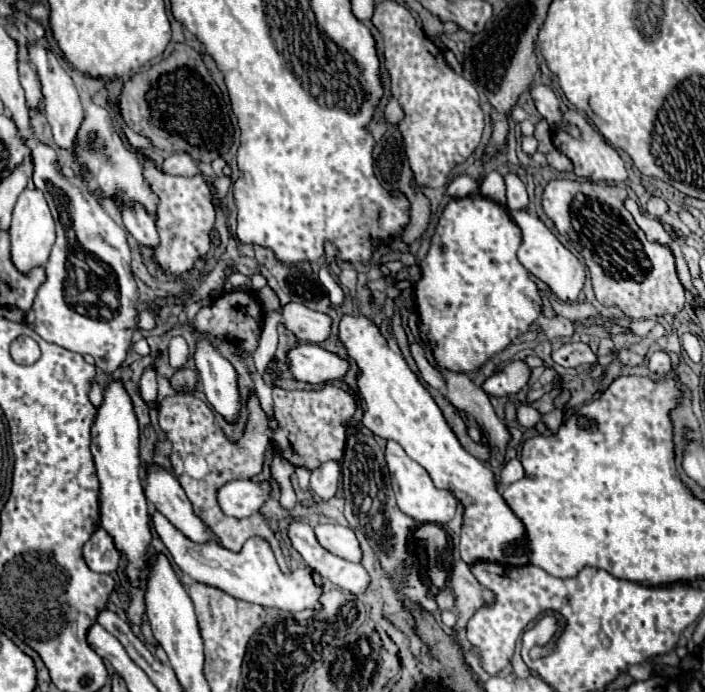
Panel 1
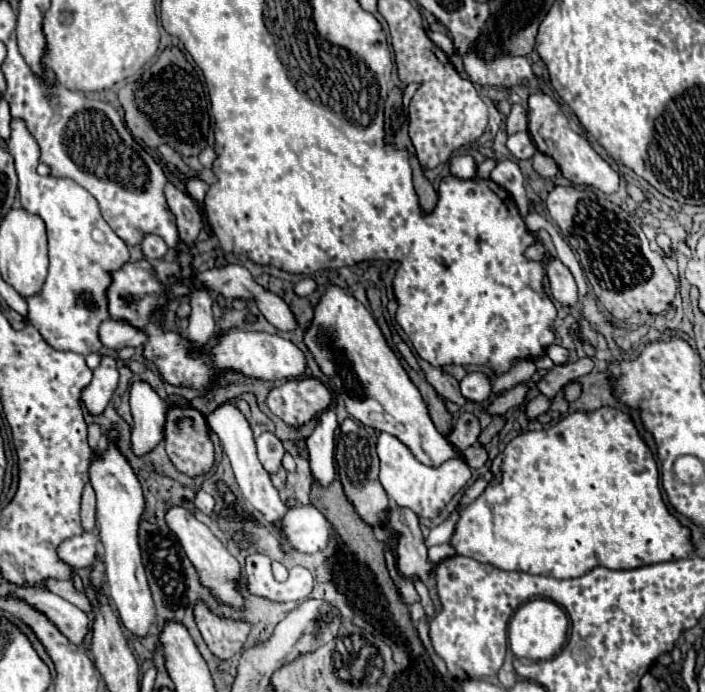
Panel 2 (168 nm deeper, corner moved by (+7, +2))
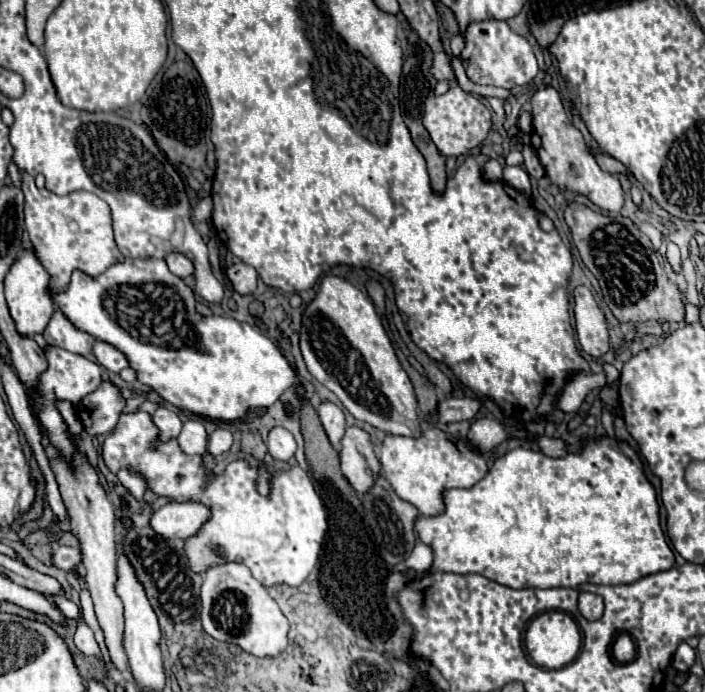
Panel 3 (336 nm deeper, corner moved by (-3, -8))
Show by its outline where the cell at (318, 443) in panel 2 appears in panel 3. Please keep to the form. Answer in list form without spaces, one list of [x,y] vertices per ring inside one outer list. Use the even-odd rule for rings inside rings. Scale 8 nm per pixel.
[[[322,401],[318,405],[318,415],[320,415],[320,421],[322,421],[324,429],[326,429],[326,435],[328,435],[330,443],[334,447],[338,447],[340,439],[344,435],[344,429],[346,429],[346,419],[344,419],[342,409],[336,403]]]

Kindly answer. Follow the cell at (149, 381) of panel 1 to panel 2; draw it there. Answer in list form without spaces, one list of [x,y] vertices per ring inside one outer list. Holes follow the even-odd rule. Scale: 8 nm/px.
[[[142,379],[130,385],[130,407],[134,417],[132,447],[136,455],[146,455],[164,437],[164,421],[168,403]]]

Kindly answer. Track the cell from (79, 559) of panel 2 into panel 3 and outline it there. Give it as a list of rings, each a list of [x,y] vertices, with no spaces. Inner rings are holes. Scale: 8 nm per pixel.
[[[54,545],[52,547],[52,565],[62,569],[62,571],[72,571],[82,563],[80,549],[76,547],[64,547],[64,545]]]

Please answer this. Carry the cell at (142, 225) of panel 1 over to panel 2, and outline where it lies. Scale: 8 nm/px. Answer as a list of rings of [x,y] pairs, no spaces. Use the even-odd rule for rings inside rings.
[[[144,235],[142,237],[142,243],[140,243],[140,249],[144,253],[144,257],[148,259],[160,259],[164,253],[166,253],[166,243],[162,237],[156,237],[156,235]]]

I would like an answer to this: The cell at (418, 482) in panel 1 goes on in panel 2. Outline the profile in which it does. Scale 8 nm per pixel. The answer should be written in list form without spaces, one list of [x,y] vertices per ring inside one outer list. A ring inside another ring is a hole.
[[[380,433],[378,437],[378,457],[380,457],[380,483],[388,497],[406,509],[412,509],[418,517],[438,517],[446,505],[452,501],[452,497],[462,491],[470,481],[470,467],[464,459],[452,459],[446,461],[440,469],[426,467],[418,463],[412,453],[406,449],[404,443],[400,443],[394,435]]]

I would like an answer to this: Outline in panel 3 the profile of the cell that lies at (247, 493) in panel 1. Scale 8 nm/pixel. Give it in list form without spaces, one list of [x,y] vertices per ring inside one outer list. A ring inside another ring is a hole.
[[[166,503],[150,517],[150,527],[164,539],[186,539],[194,535],[204,521],[208,521],[210,509],[202,503]]]

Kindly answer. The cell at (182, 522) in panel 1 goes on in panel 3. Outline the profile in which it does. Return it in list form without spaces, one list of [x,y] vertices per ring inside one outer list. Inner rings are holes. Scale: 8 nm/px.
[[[224,563],[210,567],[204,573],[200,601],[200,623],[210,637],[234,643],[254,657],[278,657],[286,649],[290,623],[278,603],[268,595],[268,589],[252,577],[246,565]]]

